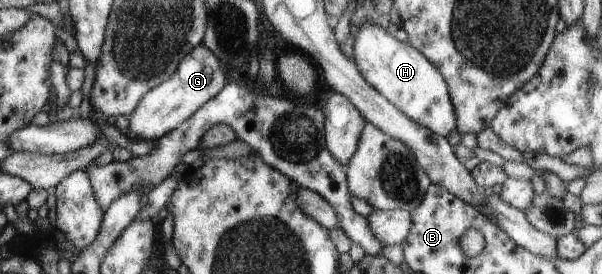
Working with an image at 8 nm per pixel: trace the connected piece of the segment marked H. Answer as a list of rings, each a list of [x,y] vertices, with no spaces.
[[[371,23],[355,31],[353,43],[355,63],[366,77],[367,83],[382,92],[399,111],[415,120],[415,123],[430,128],[437,135],[448,136],[456,129],[458,114],[451,99],[449,84],[442,72],[418,48],[409,42],[397,40],[386,28]]]

